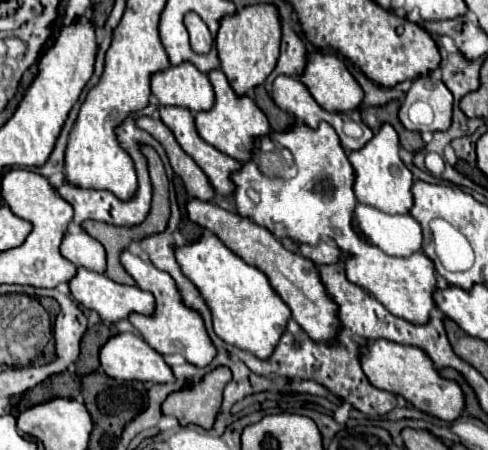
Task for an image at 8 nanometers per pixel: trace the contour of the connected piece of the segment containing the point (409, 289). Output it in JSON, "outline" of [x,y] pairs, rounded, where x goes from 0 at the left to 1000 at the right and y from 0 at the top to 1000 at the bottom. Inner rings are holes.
{"outline":[[[607,269],[594,287],[574,296],[557,291],[549,304],[574,327],[594,331],[611,389],[594,402],[549,398],[529,380],[525,362],[508,353],[471,389],[471,402],[480,407],[475,442],[484,473],[525,500],[545,504],[570,531],[594,527],[631,544],[652,544],[660,531],[680,531],[701,558],[701,589],[717,629],[762,651],[803,700],[840,718],[873,718],[881,691],[889,687],[889,584],[861,558],[840,571],[795,571],[725,513],[725,376],[689,291],[672,273],[656,273],[652,287],[635,287]],[[652,416],[660,416],[660,424],[652,424]]]}

